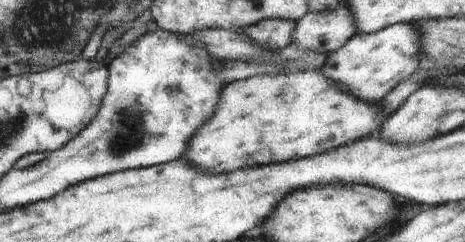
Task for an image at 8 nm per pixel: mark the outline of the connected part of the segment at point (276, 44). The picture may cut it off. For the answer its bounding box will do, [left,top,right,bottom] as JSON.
[244,19,295,51]

